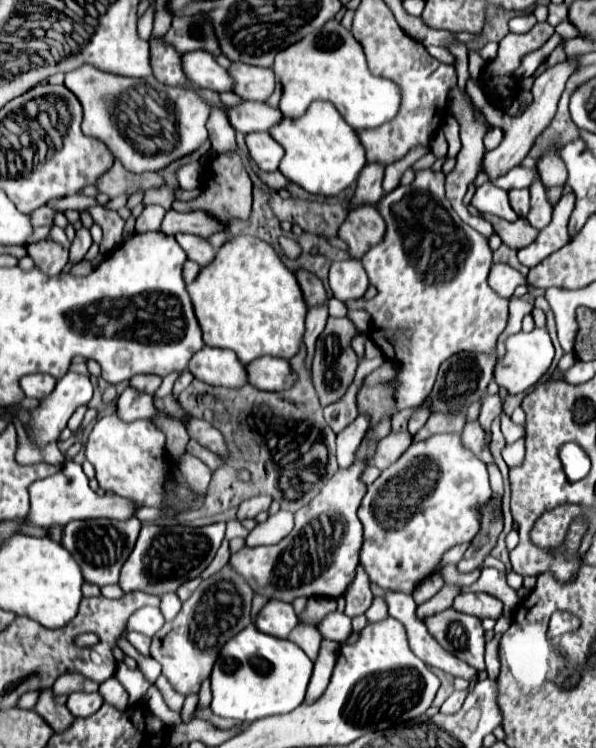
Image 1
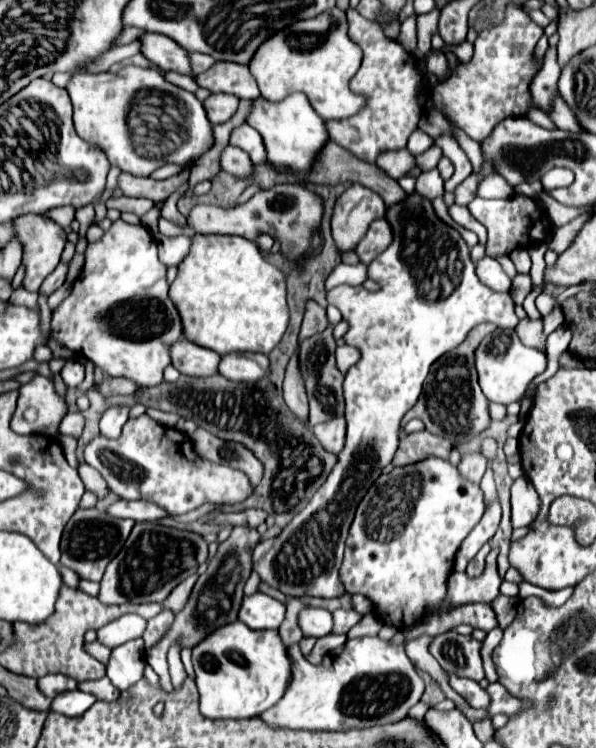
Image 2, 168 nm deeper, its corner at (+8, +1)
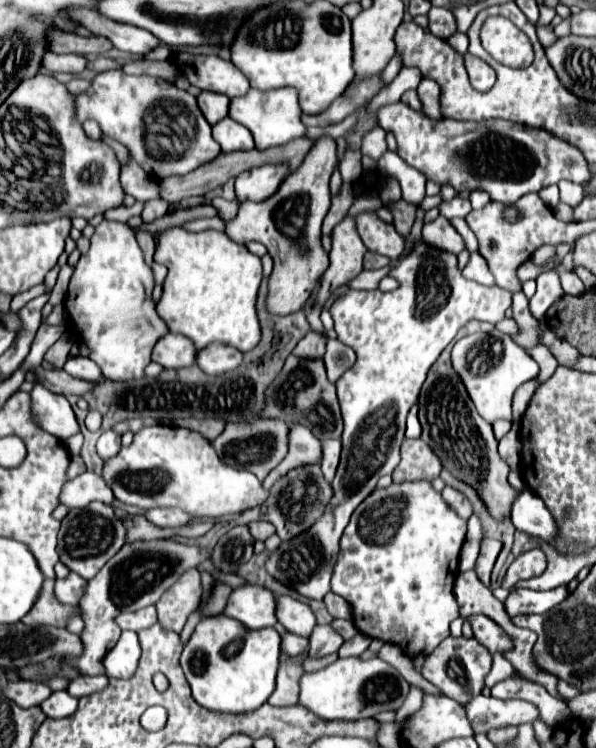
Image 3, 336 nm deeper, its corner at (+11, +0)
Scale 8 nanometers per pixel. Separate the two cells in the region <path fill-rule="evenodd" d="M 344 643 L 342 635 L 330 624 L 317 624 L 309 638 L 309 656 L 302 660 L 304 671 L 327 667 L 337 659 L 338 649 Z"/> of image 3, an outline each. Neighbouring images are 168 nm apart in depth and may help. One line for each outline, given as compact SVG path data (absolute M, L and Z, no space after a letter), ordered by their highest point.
M317 624L309 638L309 656L328 656L338 652L342 643L344 643L342 635L338 634L332 625Z
M337 652L322 657L306 656L306 658L302 660L302 668L304 671L316 671L327 667L326 665L333 663L337 657L339 657Z

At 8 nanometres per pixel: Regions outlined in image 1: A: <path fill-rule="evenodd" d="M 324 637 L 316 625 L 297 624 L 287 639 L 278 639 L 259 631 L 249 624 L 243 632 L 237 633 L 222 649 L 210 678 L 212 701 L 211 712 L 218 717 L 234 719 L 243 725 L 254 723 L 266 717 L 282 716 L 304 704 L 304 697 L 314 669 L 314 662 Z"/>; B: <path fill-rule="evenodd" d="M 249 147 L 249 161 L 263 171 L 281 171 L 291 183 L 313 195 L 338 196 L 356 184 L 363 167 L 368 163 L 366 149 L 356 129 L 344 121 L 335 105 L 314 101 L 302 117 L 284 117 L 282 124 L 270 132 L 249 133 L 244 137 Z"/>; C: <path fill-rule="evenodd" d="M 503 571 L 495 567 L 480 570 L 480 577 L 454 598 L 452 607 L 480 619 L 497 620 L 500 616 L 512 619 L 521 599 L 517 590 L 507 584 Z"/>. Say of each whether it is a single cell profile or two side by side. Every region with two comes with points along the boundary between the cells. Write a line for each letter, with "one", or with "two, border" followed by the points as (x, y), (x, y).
A: two, border (289, 637), (292, 642), (314, 661)
B: two, border (270, 132), (270, 136), (284, 151), (284, 155), (278, 165), (279, 169)
C: two, border (464, 590), (484, 591), (498, 598), (503, 606), (501, 610), (502, 615)

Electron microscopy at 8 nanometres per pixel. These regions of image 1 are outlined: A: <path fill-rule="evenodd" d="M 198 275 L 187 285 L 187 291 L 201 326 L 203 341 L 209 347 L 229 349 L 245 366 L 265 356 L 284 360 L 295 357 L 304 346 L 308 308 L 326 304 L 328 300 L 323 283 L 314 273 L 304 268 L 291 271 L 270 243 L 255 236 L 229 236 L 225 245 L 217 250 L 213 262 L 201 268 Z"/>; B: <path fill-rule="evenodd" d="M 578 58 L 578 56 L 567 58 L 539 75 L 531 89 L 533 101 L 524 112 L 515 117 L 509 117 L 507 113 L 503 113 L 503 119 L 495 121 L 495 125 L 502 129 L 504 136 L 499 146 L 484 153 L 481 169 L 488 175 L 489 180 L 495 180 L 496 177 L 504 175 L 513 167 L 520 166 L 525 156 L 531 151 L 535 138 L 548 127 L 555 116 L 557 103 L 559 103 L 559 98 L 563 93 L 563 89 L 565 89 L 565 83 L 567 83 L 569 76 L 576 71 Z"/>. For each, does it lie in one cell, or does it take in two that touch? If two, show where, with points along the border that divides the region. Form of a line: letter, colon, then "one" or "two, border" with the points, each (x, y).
A: two, border (294, 272), (300, 290), (308, 307)
B: one

